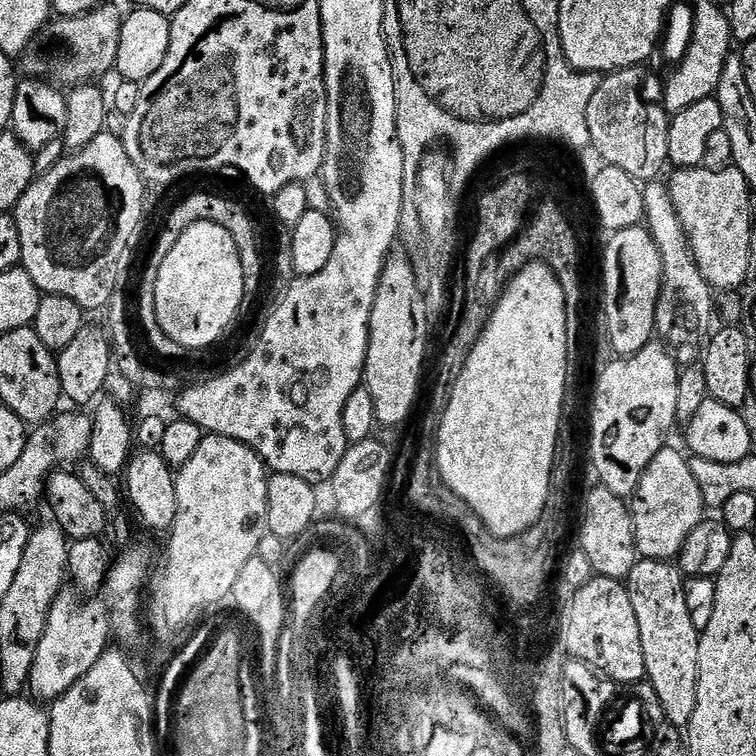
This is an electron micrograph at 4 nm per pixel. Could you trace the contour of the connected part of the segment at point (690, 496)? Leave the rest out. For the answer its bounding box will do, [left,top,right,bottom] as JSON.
[631,446,705,561]

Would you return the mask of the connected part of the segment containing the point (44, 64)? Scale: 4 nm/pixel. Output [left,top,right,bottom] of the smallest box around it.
[18,6,121,86]

